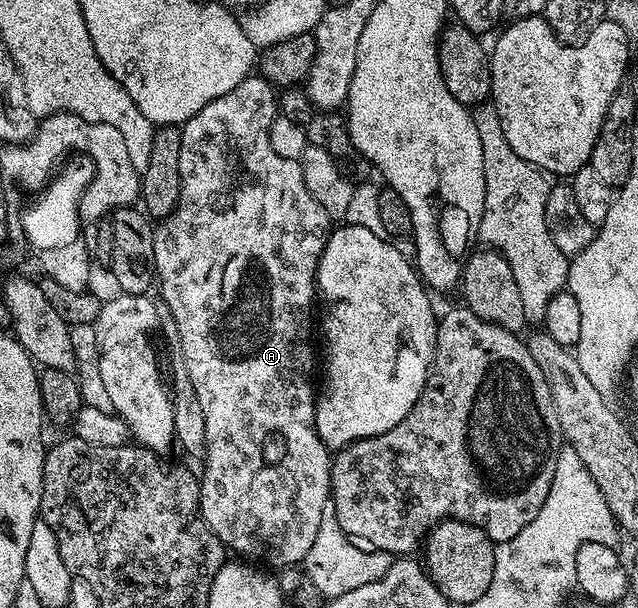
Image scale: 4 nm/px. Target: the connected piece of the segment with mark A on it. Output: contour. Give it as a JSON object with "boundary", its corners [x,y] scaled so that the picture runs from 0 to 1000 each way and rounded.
{"boundary":[[[393,120],[364,153],[326,166],[313,186],[307,186],[284,204],[285,237],[282,238],[282,285],[285,309],[279,342],[252,362],[241,377],[241,449],[246,477],[254,477],[254,492],[266,510],[270,535],[282,548],[282,574],[288,600],[295,604],[295,620],[307,653],[313,658],[313,673],[320,673],[320,712],[323,714],[323,783],[318,780],[310,804],[310,839],[317,859],[329,865],[329,873],[348,891],[350,901],[368,906],[368,914],[384,916],[392,923],[425,926],[434,936],[459,934],[483,916],[489,890],[495,890],[495,875],[502,872],[502,857],[508,837],[519,826],[517,763],[519,737],[509,735],[492,704],[492,658],[495,630],[486,625],[492,610],[492,571],[486,566],[486,516],[495,505],[495,467],[498,462],[498,431],[511,401],[511,388],[520,373],[517,355],[502,344],[495,324],[483,317],[476,304],[476,285],[469,263],[439,258],[423,237],[423,214],[439,178],[433,168],[431,145],[412,130],[409,122]]]}

